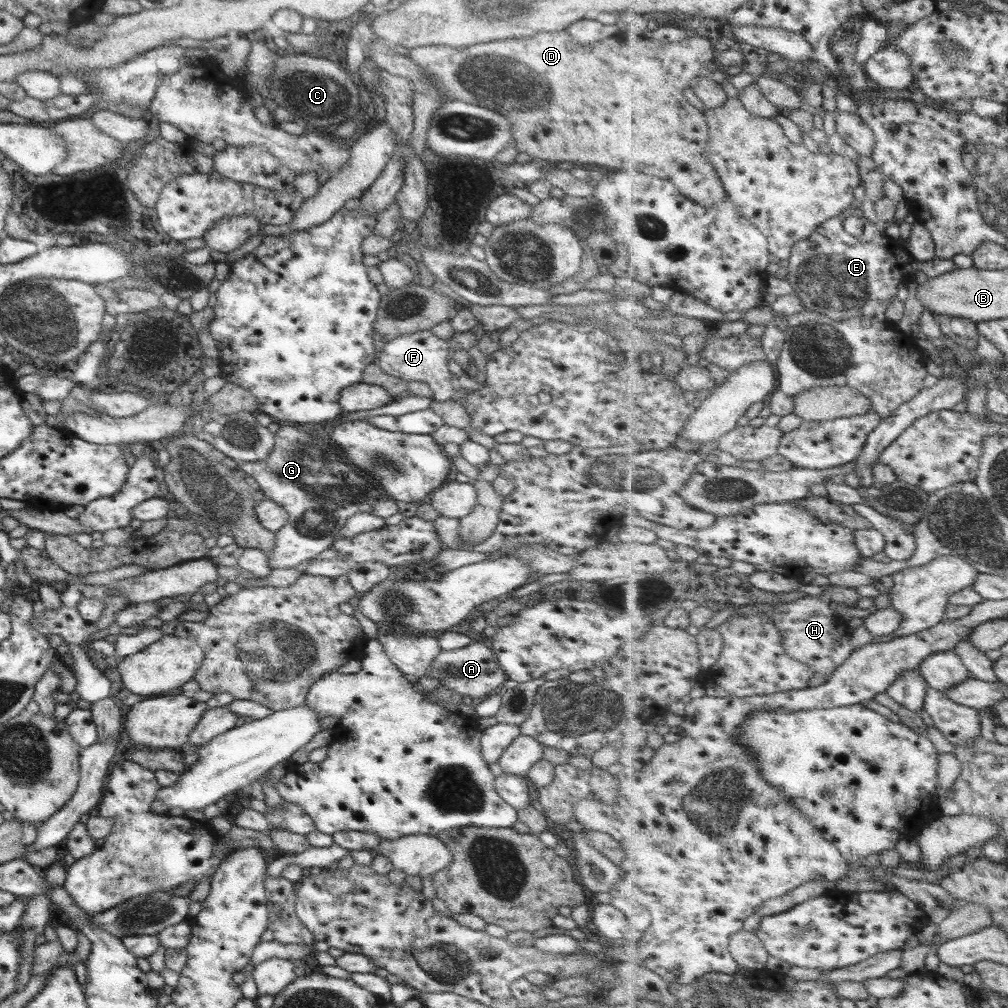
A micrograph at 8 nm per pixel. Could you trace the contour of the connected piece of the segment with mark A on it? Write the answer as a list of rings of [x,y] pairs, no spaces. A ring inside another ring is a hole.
[[[471,641],[467,646],[455,650],[440,650],[440,653],[431,659],[431,668],[427,669],[425,677],[437,680],[439,687],[471,699],[480,696],[490,697],[498,692],[507,680],[491,649],[483,645],[483,641]]]

